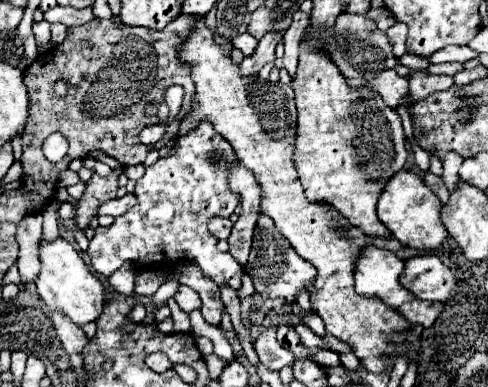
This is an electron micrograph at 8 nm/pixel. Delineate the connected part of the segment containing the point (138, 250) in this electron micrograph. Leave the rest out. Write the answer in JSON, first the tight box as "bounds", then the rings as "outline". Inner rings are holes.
{"bounds":[88,124,244,290],"outline":[[[200,124],[196,130],[192,130],[188,136],[182,136],[176,140],[174,148],[168,152],[168,156],[160,158],[156,164],[146,168],[146,174],[136,182],[136,198],[138,204],[124,216],[118,216],[110,228],[98,228],[94,238],[90,240],[88,256],[92,262],[92,268],[102,274],[110,276],[124,264],[132,264],[136,268],[150,268],[150,266],[174,266],[178,262],[192,262],[196,264],[204,276],[214,280],[218,286],[230,286],[232,290],[238,290],[240,278],[244,274],[242,266],[236,262],[232,254],[224,254],[218,250],[218,238],[208,230],[208,220],[214,216],[230,218],[230,214],[236,210],[238,200],[224,188],[224,168],[228,164],[236,164],[236,154],[232,152],[232,146],[208,124]]]}

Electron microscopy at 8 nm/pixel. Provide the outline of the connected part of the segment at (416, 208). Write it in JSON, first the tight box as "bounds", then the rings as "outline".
{"bounds":[376,170,448,250],"outline":[[[400,170],[388,180],[388,184],[380,194],[376,210],[380,222],[392,232],[396,240],[400,240],[408,248],[432,250],[432,248],[440,248],[448,238],[448,232],[440,220],[440,212],[436,212],[434,192],[426,188],[424,180],[410,170]]]}

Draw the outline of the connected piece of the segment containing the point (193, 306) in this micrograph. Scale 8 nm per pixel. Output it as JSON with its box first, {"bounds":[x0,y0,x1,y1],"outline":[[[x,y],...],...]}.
{"bounds":[174,286,202,312],"outline":[[[180,286],[178,292],[176,292],[176,296],[174,296],[174,300],[178,302],[178,306],[184,312],[192,312],[192,310],[200,310],[202,308],[198,294],[192,288],[188,288],[188,286]]]}

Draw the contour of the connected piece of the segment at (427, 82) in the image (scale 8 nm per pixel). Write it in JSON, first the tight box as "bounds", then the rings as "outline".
{"bounds":[410,70,454,100],"outline":[[[416,70],[410,74],[410,98],[412,100],[424,100],[426,96],[448,90],[454,84],[452,76],[434,76],[428,70]]]}

